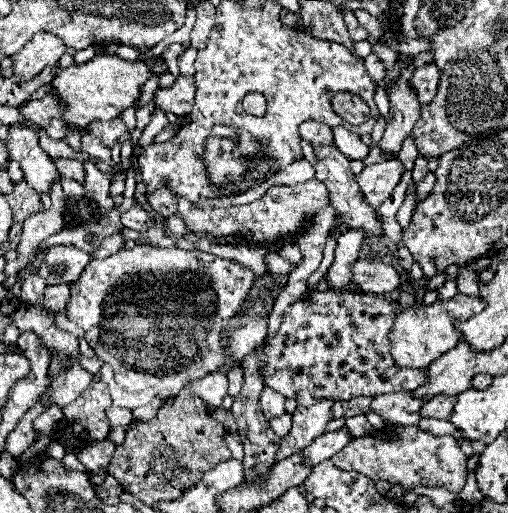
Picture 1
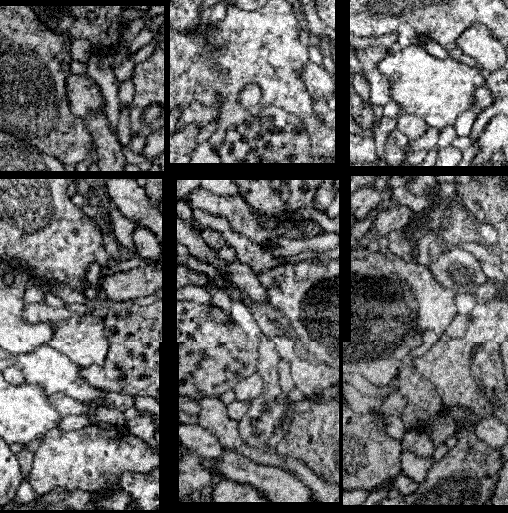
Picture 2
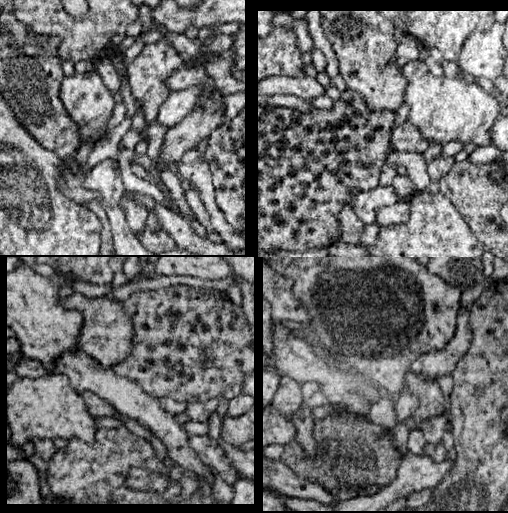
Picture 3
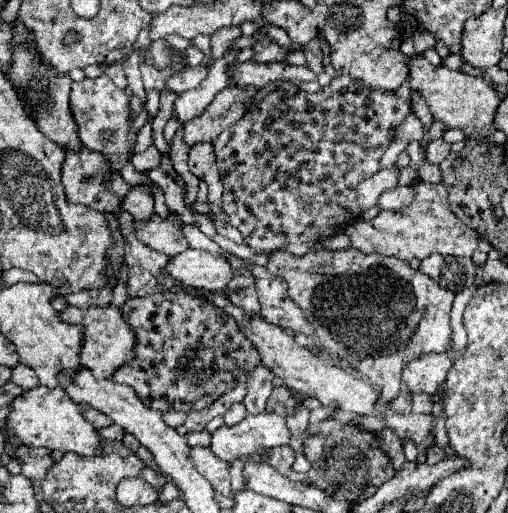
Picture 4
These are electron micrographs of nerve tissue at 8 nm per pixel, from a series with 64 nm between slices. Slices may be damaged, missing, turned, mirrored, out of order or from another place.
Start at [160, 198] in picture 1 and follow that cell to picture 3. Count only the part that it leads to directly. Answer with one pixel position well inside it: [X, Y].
[366, 205]

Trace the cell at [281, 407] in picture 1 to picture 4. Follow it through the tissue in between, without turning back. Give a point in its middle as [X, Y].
[259, 387]

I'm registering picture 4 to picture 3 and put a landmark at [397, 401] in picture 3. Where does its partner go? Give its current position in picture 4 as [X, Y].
[388, 404]

